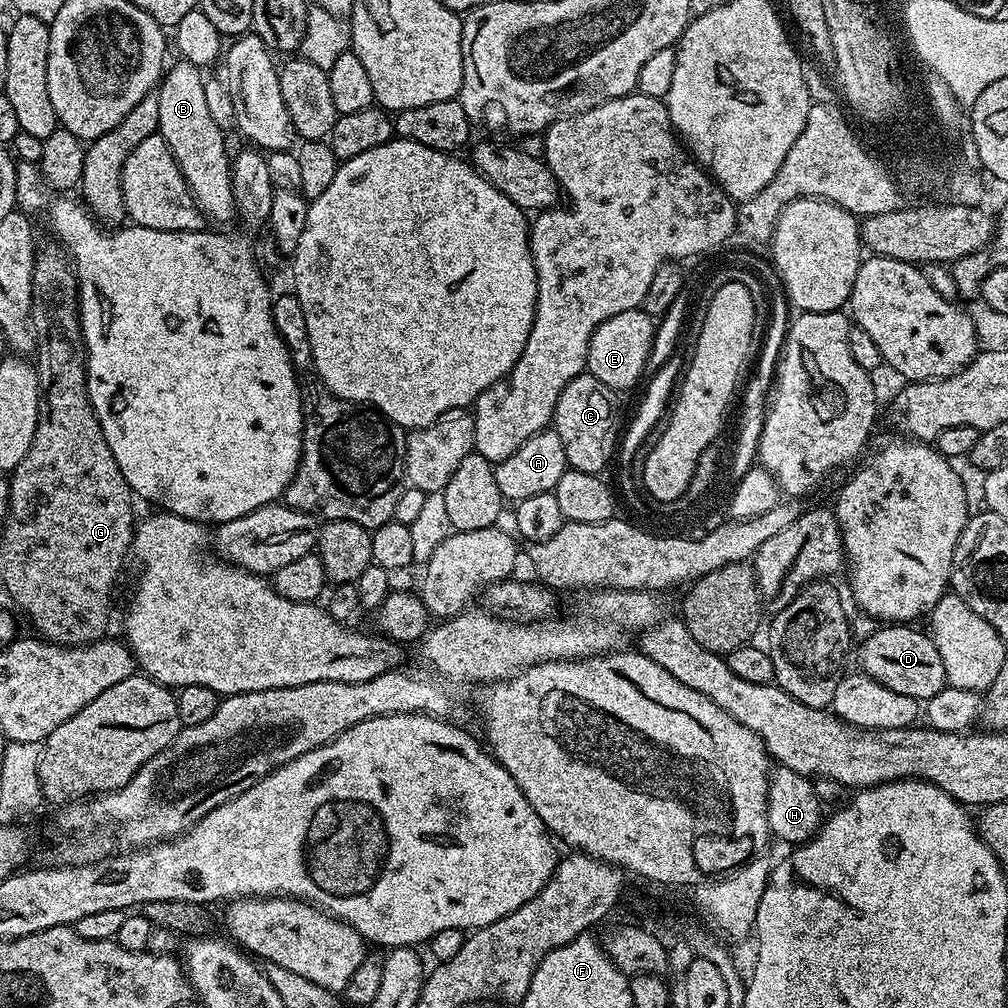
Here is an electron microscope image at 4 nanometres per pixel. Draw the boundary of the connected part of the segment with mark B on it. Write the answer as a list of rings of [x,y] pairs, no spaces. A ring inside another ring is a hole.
[[[186,59],[177,61],[173,68],[171,65],[163,73],[158,85],[158,135],[168,144],[201,212],[209,221],[217,220],[220,223],[217,225],[224,226],[236,212],[236,199],[232,196],[230,151],[224,145],[224,132],[219,122],[212,117],[208,92],[200,77],[201,69]]]

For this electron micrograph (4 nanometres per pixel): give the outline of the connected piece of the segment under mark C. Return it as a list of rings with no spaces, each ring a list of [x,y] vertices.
[[[581,374],[575,376],[558,394],[556,409],[552,415],[551,427],[555,428],[562,447],[566,450],[568,466],[574,472],[603,473],[603,468],[617,455],[618,441],[622,436],[620,426],[621,397],[606,382]]]

